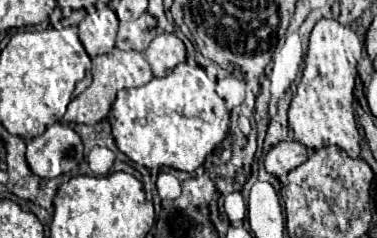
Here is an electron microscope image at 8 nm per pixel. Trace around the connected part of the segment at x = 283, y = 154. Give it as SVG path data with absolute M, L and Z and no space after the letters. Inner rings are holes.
M283 140L283 142L277 142L265 156L265 168L267 172L271 172L273 176L277 176L279 180L283 180L289 170L297 168L299 164L303 164L307 160L307 154L309 150L295 142L295 140Z

